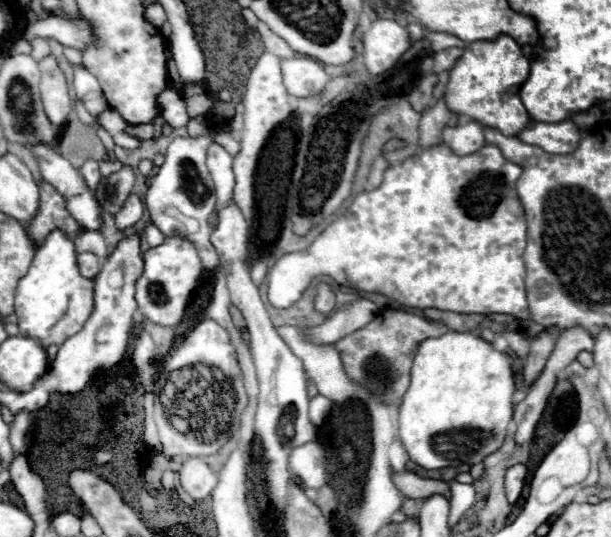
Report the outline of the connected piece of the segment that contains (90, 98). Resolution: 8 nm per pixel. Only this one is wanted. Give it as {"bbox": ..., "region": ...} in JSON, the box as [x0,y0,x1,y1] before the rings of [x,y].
{"bbox":[73,68,109,114],"region":[[[75,68],[75,82],[73,82],[73,86],[75,86],[77,98],[83,102],[87,112],[101,114],[101,112],[105,112],[109,108],[97,78],[93,74],[89,74],[87,70]]]}

